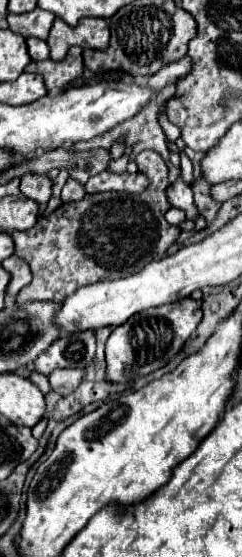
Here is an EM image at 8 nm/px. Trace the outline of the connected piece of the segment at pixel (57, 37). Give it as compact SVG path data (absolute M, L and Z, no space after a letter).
M55 18L47 38L53 60L65 58L71 46L103 50L105 42L109 44L109 22L105 18L81 18L77 26L69 26L61 18Z

